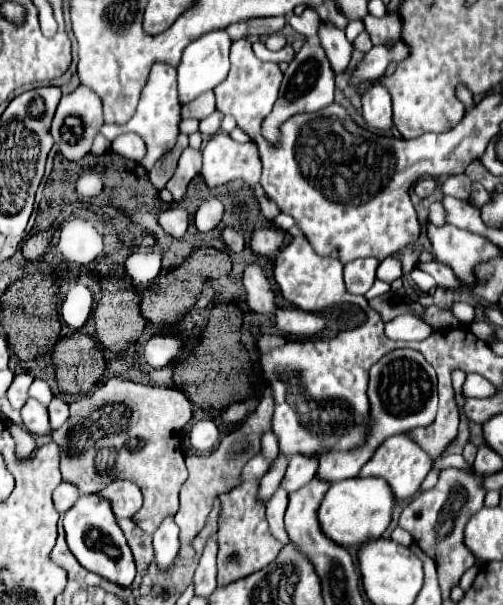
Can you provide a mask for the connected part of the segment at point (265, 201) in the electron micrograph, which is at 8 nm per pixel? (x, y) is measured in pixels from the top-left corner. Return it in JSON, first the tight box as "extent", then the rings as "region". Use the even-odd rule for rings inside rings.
{"extent":[255,184,281,220],"region":[[[257,184],[255,186],[255,194],[257,194],[257,198],[259,198],[259,206],[261,206],[261,212],[263,212],[263,216],[267,218],[267,220],[273,220],[281,210],[279,210],[279,206],[263,192],[263,186],[261,184]]]}

